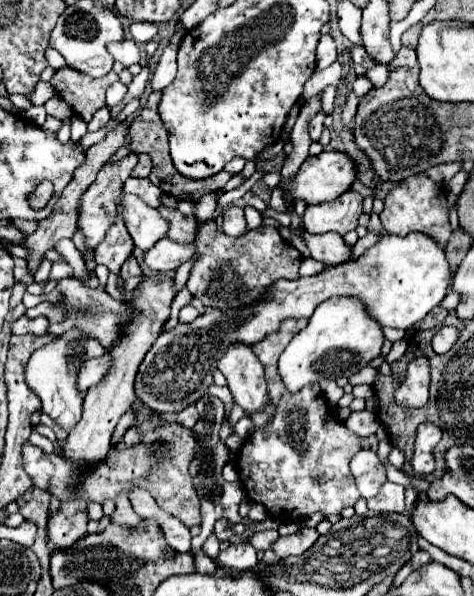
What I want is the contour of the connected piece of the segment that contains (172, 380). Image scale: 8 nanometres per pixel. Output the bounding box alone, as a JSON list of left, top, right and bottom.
[135,233,451,415]

